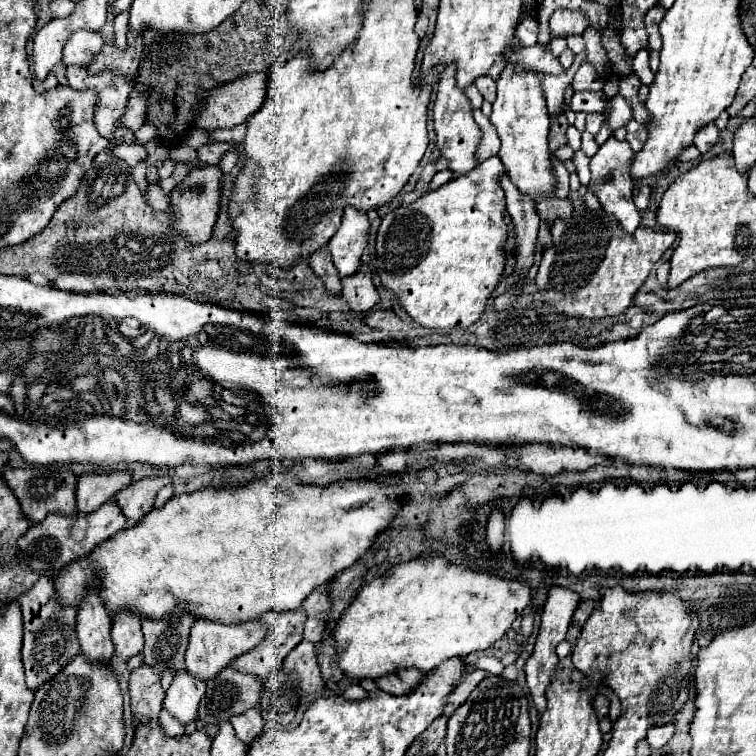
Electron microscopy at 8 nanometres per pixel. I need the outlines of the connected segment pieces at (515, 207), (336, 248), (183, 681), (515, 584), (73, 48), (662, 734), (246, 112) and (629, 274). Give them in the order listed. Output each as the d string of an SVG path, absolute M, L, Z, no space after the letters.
M506 173L500 177L500 187L506 193L506 211L512 215L512 221L516 227L516 245L518 245L516 269L518 273L526 275L532 265L534 243L538 237L538 227L540 227L536 203L528 195L520 193Z
M348 205L338 231L328 241L328 247L340 277L354 275L356 269L360 267L362 251L368 245L368 233L370 233L368 215Z
M178 671L172 679L170 689L166 691L164 707L178 719L182 725L190 723L196 719L198 703L206 693L206 681L188 673L188 671Z
M424 553L418 559L396 565L396 573L382 575L368 583L332 631L338 647L338 665L350 677L376 679L402 667L416 667L422 673L438 667L450 657L466 657L484 651L506 635L510 625L532 603L530 583L486 575L466 565L454 565L440 553Z
M74 31L74 35L68 37L64 49L62 49L62 61L66 65L88 65L90 59L98 53L98 47L102 47L102 37L96 31Z
M670 721L666 725L660 725L660 727L650 727L648 729L648 743L650 743L650 749L662 749L674 735L674 723L676 721Z
M250 73L250 75L240 77L238 81L230 81L222 87L216 87L200 105L196 127L212 127L212 131L216 131L216 129L232 129L240 123L246 123L246 119L254 115L264 101L266 83L268 83L266 73Z
M578 205L570 219L556 219L550 233L552 245L544 249L536 285L542 289L542 299L558 313L584 319L604 319L624 313L654 263L676 241L674 231L642 225L634 233L626 233L604 209L588 209L586 205Z

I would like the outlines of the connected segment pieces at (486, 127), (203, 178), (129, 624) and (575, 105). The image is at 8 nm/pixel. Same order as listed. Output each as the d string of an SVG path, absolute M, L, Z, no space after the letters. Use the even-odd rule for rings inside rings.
M474 109L474 121L478 123L478 127L482 131L482 137L480 137L476 155L474 155L476 163L480 165L482 161L498 155L498 151L500 151L500 139L498 139L498 133L494 131L494 125L490 123L490 119L480 109Z
M206 167L206 169L190 169L184 181L174 189L170 195L172 213L176 217L174 229L188 237L190 243L204 243L212 237L214 223L220 211L220 183L222 183L222 169L220 167Z
M118 611L112 617L112 641L116 645L116 653L124 659L140 653L144 647L140 615L134 611Z
M578 91L570 101L572 111L584 113L604 113L606 111L606 95L602 91Z

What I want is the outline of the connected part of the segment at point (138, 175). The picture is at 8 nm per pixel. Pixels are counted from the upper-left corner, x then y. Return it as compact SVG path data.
M140 163L138 167L134 167L132 175L134 175L134 179L136 179L136 185L138 185L144 201L148 203L148 195L146 195L146 163Z

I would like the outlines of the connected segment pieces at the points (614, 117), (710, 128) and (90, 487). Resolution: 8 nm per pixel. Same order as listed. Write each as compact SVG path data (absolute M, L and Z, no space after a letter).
M614 95L612 101L610 101L610 111L608 111L608 125L612 129L618 129L618 127L626 127L628 121L632 121L634 115L632 115L632 107L630 103L622 97L622 95Z
M708 123L704 127L700 127L694 135L694 145L698 147L700 153L708 153L710 147L718 141L718 129L714 123Z
M110 471L110 473L86 473L78 479L76 503L80 513L92 513L114 497L122 487L132 483L130 471Z

